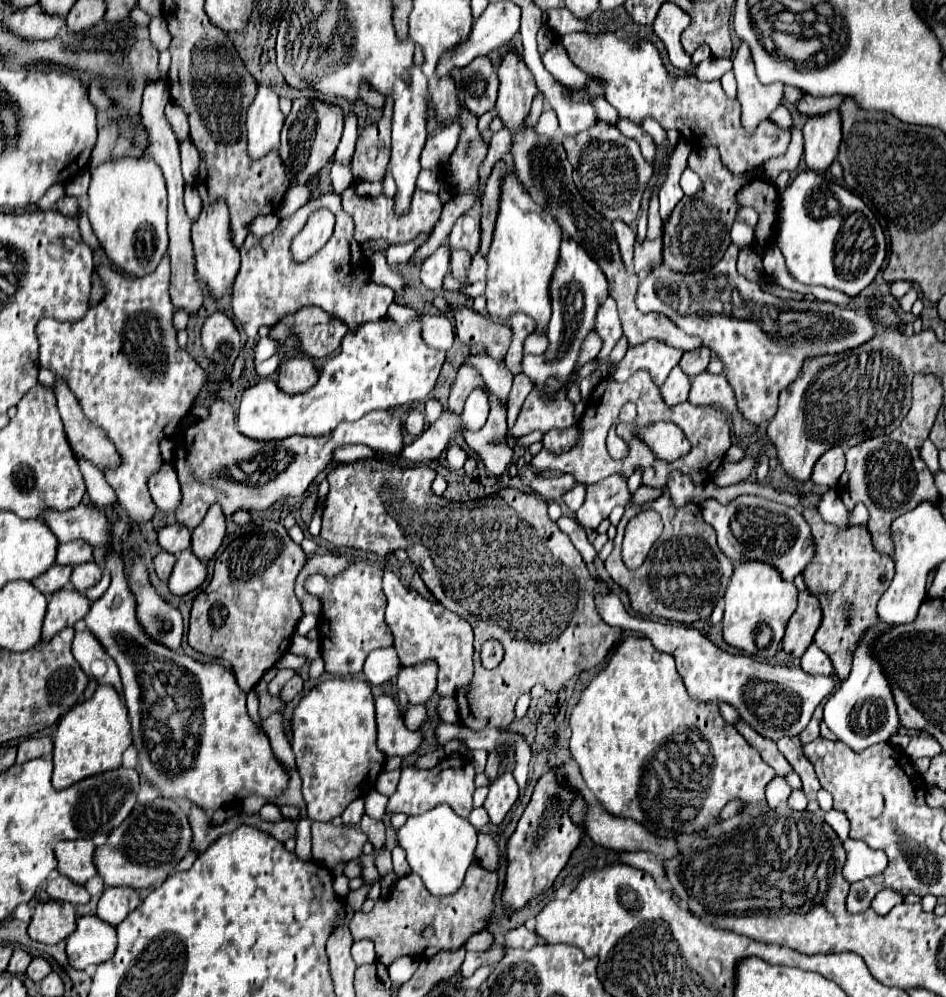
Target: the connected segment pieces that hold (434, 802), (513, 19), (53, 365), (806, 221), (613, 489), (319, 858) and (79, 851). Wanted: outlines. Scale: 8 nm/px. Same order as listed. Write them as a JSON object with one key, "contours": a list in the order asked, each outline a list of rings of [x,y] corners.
{"contours":[[[[459,755],[459,757],[447,757],[443,759],[439,765],[431,767],[431,769],[409,769],[405,767],[401,771],[401,781],[397,791],[389,797],[389,805],[387,805],[387,813],[407,813],[407,815],[421,815],[441,803],[451,805],[451,809],[459,815],[459,817],[469,817],[473,805],[471,805],[471,795],[475,791],[475,783],[473,783],[475,771],[473,765],[467,757]]],[[[497,1],[493,5],[489,5],[485,9],[485,13],[473,23],[473,31],[469,35],[469,41],[457,45],[455,49],[451,49],[449,53],[443,55],[443,59],[439,61],[439,67],[437,71],[441,75],[445,75],[447,71],[451,71],[453,67],[461,67],[461,65],[467,65],[471,63],[475,57],[481,57],[481,55],[489,55],[493,49],[501,47],[501,45],[507,45],[511,41],[511,37],[519,31],[519,23],[521,23],[521,7],[513,1]]],[[[169,253],[161,259],[157,269],[145,277],[127,277],[111,263],[103,263],[97,267],[97,275],[103,281],[105,297],[77,323],[61,323],[51,317],[41,319],[37,325],[39,337],[39,361],[41,367],[47,367],[61,377],[67,379],[73,395],[77,397],[83,415],[97,427],[101,427],[119,453],[119,465],[101,469],[107,483],[117,493],[119,505],[125,507],[131,523],[143,525],[153,519],[157,513],[157,505],[149,497],[147,479],[157,473],[163,465],[163,457],[159,451],[159,437],[167,437],[167,433],[175,433],[185,417],[189,415],[193,401],[199,391],[207,383],[205,369],[177,345],[177,329],[173,325],[175,309],[169,297],[169,281],[171,281],[171,261]]],[[[801,171],[779,199],[777,247],[785,255],[789,273],[805,285],[823,285],[859,295],[885,261],[885,233],[875,213],[851,191],[815,173]]],[[[615,473],[613,477],[607,477],[605,481],[587,487],[585,503],[577,511],[577,519],[583,527],[595,529],[603,519],[609,517],[613,507],[625,507],[631,501],[631,497],[633,493],[627,487],[627,479],[621,477],[621,473]]],[[[319,821],[311,825],[311,837],[313,860],[327,868],[358,858],[368,841],[359,827],[335,826],[331,822]]],[[[91,839],[61,841],[55,845],[57,871],[61,875],[67,875],[71,881],[83,885],[87,879],[97,875],[93,853],[95,853],[95,845]]]]}

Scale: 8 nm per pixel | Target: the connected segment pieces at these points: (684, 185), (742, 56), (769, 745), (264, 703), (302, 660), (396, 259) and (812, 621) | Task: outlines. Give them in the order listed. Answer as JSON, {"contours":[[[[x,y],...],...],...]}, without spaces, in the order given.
{"contours":[[[[689,167],[681,175],[681,189],[687,191],[687,195],[693,195],[695,191],[701,189],[701,179]]],[[[745,43],[733,53],[733,73],[737,79],[737,99],[741,103],[741,123],[747,133],[753,133],[753,129],[781,105],[783,85],[773,83],[767,87],[757,79],[753,57]]],[[[745,721],[737,723],[737,731],[747,739],[747,743],[751,747],[755,747],[761,753],[763,761],[767,765],[771,765],[777,775],[789,775],[789,773],[793,773],[793,767],[789,765],[789,761],[785,759],[785,755],[777,749],[775,741],[769,741],[767,737],[761,737],[755,729],[751,729],[749,725],[745,725]]],[[[259,681],[257,683],[257,693],[259,693],[259,703],[261,703],[261,707],[259,707],[259,715],[261,715],[261,719],[267,719],[271,713],[275,713],[275,711],[283,711],[283,703],[279,701],[279,697],[271,697],[269,693],[267,693],[267,683],[265,681]]],[[[285,653],[279,661],[277,661],[277,669],[281,669],[281,667],[291,667],[291,669],[295,669],[295,671],[299,671],[303,665],[307,663],[307,657],[305,655],[295,655],[295,653]]],[[[431,232],[420,235],[415,240],[405,244],[392,244],[385,253],[387,265],[396,266],[407,263],[413,253],[427,240]]],[[[809,591],[799,593],[799,605],[793,617],[789,619],[785,637],[781,641],[783,651],[793,657],[801,657],[813,643],[813,635],[819,629],[819,625],[821,625],[821,607],[817,597],[811,595]]]]}

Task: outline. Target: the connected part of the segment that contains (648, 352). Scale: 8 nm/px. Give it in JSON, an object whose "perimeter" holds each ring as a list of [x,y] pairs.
{"perimeter":[[[649,339],[649,341],[637,345],[637,347],[631,347],[627,351],[627,355],[619,361],[613,379],[625,381],[635,371],[649,369],[655,385],[661,387],[663,381],[667,379],[669,371],[675,365],[679,365],[681,355],[683,355],[681,349],[673,349],[671,345],[665,345],[663,341],[657,341],[657,339]]]}

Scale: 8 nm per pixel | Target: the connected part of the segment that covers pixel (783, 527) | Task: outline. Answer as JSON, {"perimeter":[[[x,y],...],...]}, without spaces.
{"perimeter":[[[741,495],[733,499],[731,505],[721,505],[719,501],[705,499],[699,503],[705,521],[715,527],[717,543],[721,551],[735,563],[757,559],[777,567],[785,581],[793,581],[805,565],[809,565],[815,547],[809,523],[801,517],[801,509],[787,507],[775,501],[767,501],[757,495]]]}

